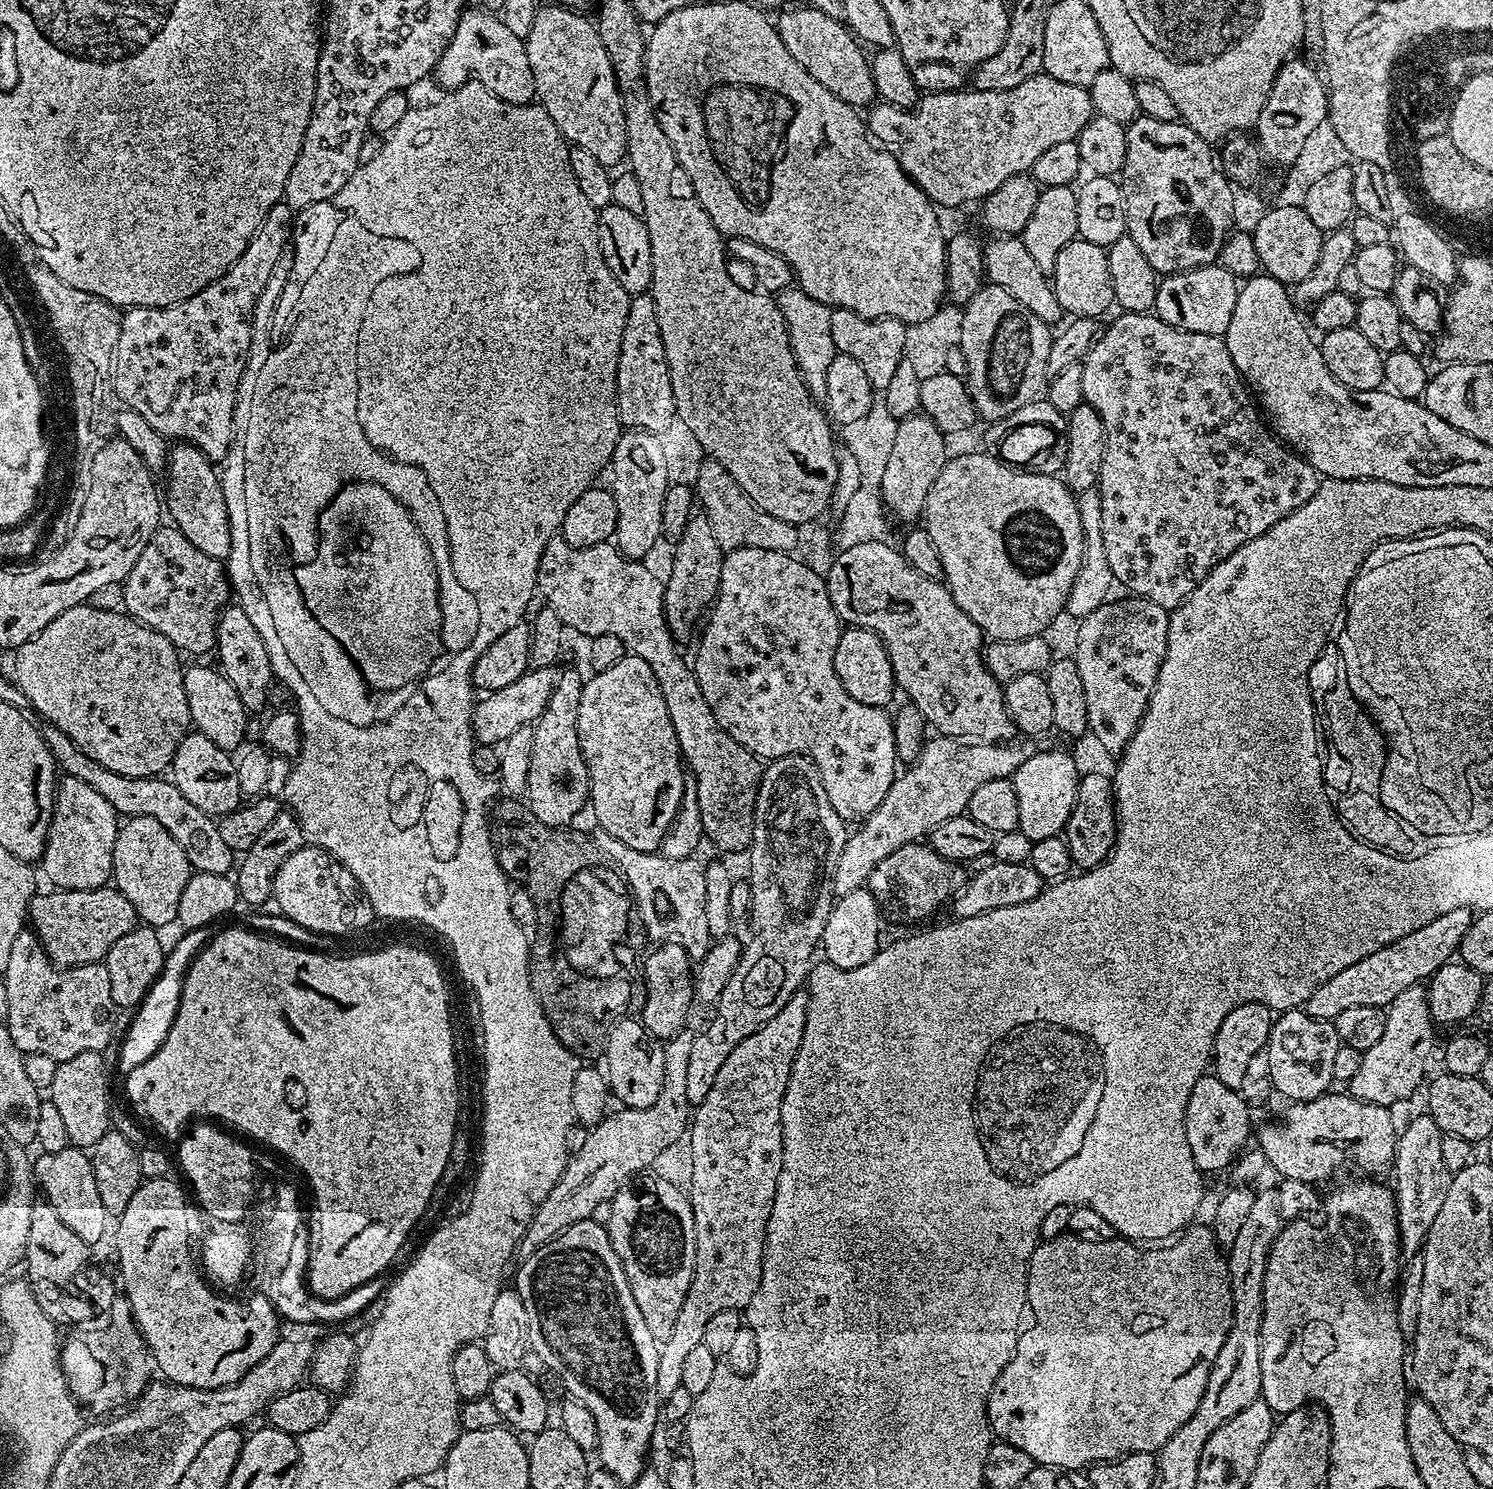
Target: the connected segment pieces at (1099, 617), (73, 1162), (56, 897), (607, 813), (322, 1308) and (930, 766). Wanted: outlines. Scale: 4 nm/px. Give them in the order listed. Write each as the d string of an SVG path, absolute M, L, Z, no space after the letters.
M1129 595L1128 600L1109 599L1108 603L1098 606L1098 610L1094 610L1094 614L1086 614L1079 617L1080 625L1078 626L1078 644L1075 654L1076 665L1078 666L1078 675L1082 677L1082 686L1086 689L1086 714L1088 715L1088 732L1090 736L1100 743L1100 748L1104 752L1109 752L1112 758L1119 757L1121 752L1128 749L1130 738L1134 738L1134 734L1138 730L1138 726L1142 722L1142 718L1148 709L1148 703L1152 697L1152 692L1156 689L1158 682L1158 674L1162 670L1162 662L1166 658L1166 642L1168 641L1168 618L1169 609L1158 606L1154 602L1144 600L1140 596Z
M70 1146L66 1150L57 1152L40 1152L34 1160L34 1180L42 1191L43 1199L58 1212L58 1218L82 1238L90 1246L104 1236L104 1231L109 1231L110 1217L106 1206L102 1206L102 1198L98 1198L98 1182L94 1182L91 1155L85 1149Z
M115 886L69 892L48 890L45 896L37 894L28 905L28 920L48 959L61 968L101 963L118 938L138 927L134 906L126 902Z
M626 654L621 660L614 662L614 666L610 666L610 670L602 670L585 679L582 702L578 702L578 742L582 746L582 758L586 762L586 770L588 771L588 798L590 812L592 808L593 814L596 815L595 823L602 830L606 830L606 834L610 834L618 842L626 842L626 846L631 846L633 850L657 851L666 839L677 814L679 814L686 785L686 765L680 754L678 738L674 734L674 722L670 722L670 713L666 711L666 698L662 698L658 678L654 678L654 670L650 670L650 666L646 666L646 662L642 662L642 658Z
M305 1227L299 1231L294 1246L291 1247L288 1261L282 1270L282 1274L266 1286L266 1295L276 1308L277 1315L294 1324L316 1324L318 1322L338 1322L346 1320L368 1307L375 1299L376 1301L383 1295L386 1288L386 1280L383 1275L375 1276L372 1280L356 1287L354 1291L340 1296L333 1302L324 1300L320 1296L312 1293L307 1285L307 1270L309 1254L311 1252L312 1234Z
M939 734L933 735L933 737L932 741L929 739L923 745L920 756L904 768L905 772L903 769L897 775L890 790L886 790L886 798L882 798L878 810L870 813L857 827L860 829L849 835L842 854L836 857L834 873L836 896L845 896L850 894L850 890L865 887L874 866L878 866L878 862L882 862L882 858L888 858L890 854L894 854L894 850L898 850L902 846L923 841L935 828L942 826L942 822L946 822L946 818L965 815L974 790L978 790L978 786L982 786L982 782L1009 779L1018 770L1018 766L1022 766L1022 762L1026 762L1026 758L1030 758L1038 751L1037 745L1032 745L1035 743L1028 738L1021 739L1021 744L1016 744L1017 742L969 742L958 736L941 736Z

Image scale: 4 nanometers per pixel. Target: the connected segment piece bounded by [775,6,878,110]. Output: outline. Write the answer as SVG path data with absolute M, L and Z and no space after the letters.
M813 6L789 7L781 11L778 17L780 20L775 21L776 31L779 32L786 50L794 54L798 66L805 68L810 78L818 78L818 82L822 82L822 86L826 86L830 94L842 98L842 102L851 104L857 110L867 109L877 99L869 57L864 57L865 49L861 41L841 21L828 17Z

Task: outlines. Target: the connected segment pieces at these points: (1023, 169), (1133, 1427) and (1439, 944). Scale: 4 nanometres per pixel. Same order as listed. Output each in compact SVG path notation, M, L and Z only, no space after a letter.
M1043 74L1027 78L1021 85L1001 92L934 92L925 95L915 108L899 108L880 102L868 114L866 127L871 139L887 148L899 161L900 168L932 199L932 203L941 209L956 208L967 200L983 201L984 197L994 194L994 190L998 190L998 186L1002 186L1006 178L1025 175L1033 162L1042 158L1046 150L1050 150L1050 146L1058 146L1058 142L1075 140L1080 131L1092 121L1094 115L1088 89L1082 86L1069 86L1067 82L1058 82L1058 78L1050 78Z
M1200 1222L1193 1223L1185 1228L1175 1239L1165 1243L1163 1246L1141 1246L1139 1243L1123 1238L1107 1240L1106 1242L1086 1242L1086 1238L1078 1238L1071 1234L1063 1235L1052 1236L1049 1240L1047 1238L1041 1239L1036 1245L1034 1254L1028 1260L1027 1311L1030 1313L1030 1320L1032 1316L1032 1325L1029 1328L1027 1325L1021 1331L1010 1362L1006 1362L1002 1374L998 1374L998 1378L990 1390L988 1395L988 1422L992 1425L992 1435L997 1441L1010 1446L1018 1446L1018 1450L1026 1450L1026 1454L1030 1454L1030 1458L1037 1465L1046 1468L1065 1468L1068 1472L1079 1472L1093 1464L1101 1464L1103 1460L1117 1460L1120 1456L1127 1456L1129 1452L1151 1452L1153 1454L1159 1452L1160 1447L1174 1434L1174 1430L1178 1430L1178 1426L1182 1426L1182 1422L1186 1422L1194 1414L1194 1410L1198 1410L1198 1402L1202 1402L1202 1394L1206 1390L1206 1382L1208 1381L1214 1358L1218 1358L1218 1350L1222 1350L1222 1342L1226 1342L1226 1334L1230 1334L1232 1295L1230 1294L1230 1278L1228 1277L1228 1262L1225 1253L1222 1251L1221 1245L1217 1244L1215 1236L1212 1235L1211 1227L1204 1225L1203 1228Z
M1459 908L1434 918L1434 922L1426 922L1426 926L1418 926L1418 930L1406 934L1406 938L1398 938L1398 942L1382 946L1382 950L1370 954L1370 958L1354 962L1354 966L1346 966L1346 970L1322 982L1322 986L1318 986L1304 1003L1303 1011L1319 1020L1334 1022L1342 1010L1387 1008L1394 998L1398 998L1398 994L1402 994L1402 990L1424 984L1459 953L1462 938L1466 938L1466 930L1470 930L1473 919L1473 909Z

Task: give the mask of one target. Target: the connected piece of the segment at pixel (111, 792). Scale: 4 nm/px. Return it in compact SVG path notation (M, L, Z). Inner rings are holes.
M45 723L42 731L46 746L56 760L57 769L63 775L78 778L81 782L86 782L86 786L98 790L98 794L102 794L102 798L106 798L106 802L110 802L110 806L114 806L114 810L121 817L145 816L154 818L154 822L166 826L166 830L170 830L170 838L178 842L182 854L186 854L190 866L196 872L228 874L233 871L234 853L230 850L230 846L226 846L226 842L222 842L216 820L207 812L198 810L194 802L189 802L171 779L160 776L134 778L114 774L114 770L106 770L106 766L94 762L94 758L87 756L72 739L62 734L62 730L58 730L53 724Z

